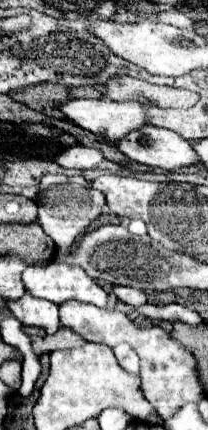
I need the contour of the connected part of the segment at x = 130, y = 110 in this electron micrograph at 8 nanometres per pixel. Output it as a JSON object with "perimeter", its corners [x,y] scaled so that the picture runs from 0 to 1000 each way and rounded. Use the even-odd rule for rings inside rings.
{"perimeter":[[[322,233],[274,247],[322,279],[399,302],[428,302],[505,326],[572,326],[630,302],[707,288],[697,247],[668,237],[543,237],[543,233]]]}

